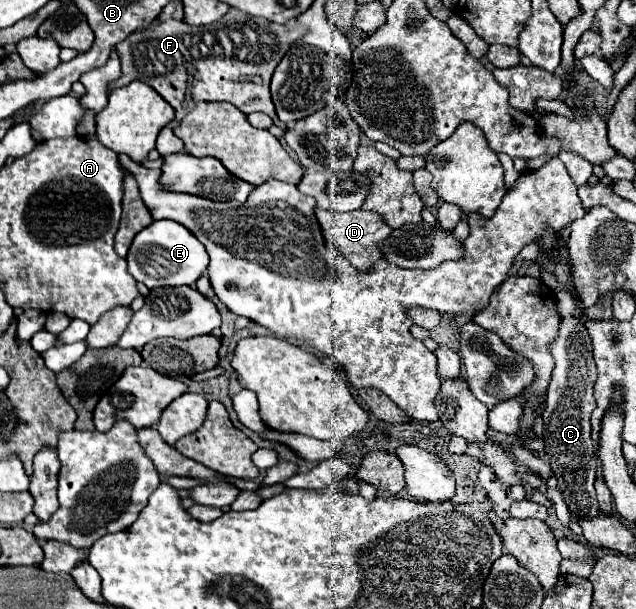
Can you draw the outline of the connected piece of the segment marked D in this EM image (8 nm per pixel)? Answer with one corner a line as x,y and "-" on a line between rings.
315,210
327,238
335,244
335,248
359,270
367,270
375,260
381,260
379,246
383,240
391,234
391,228
377,216
375,212
363,212
363,210
353,210
353,212
333,212
333,210

